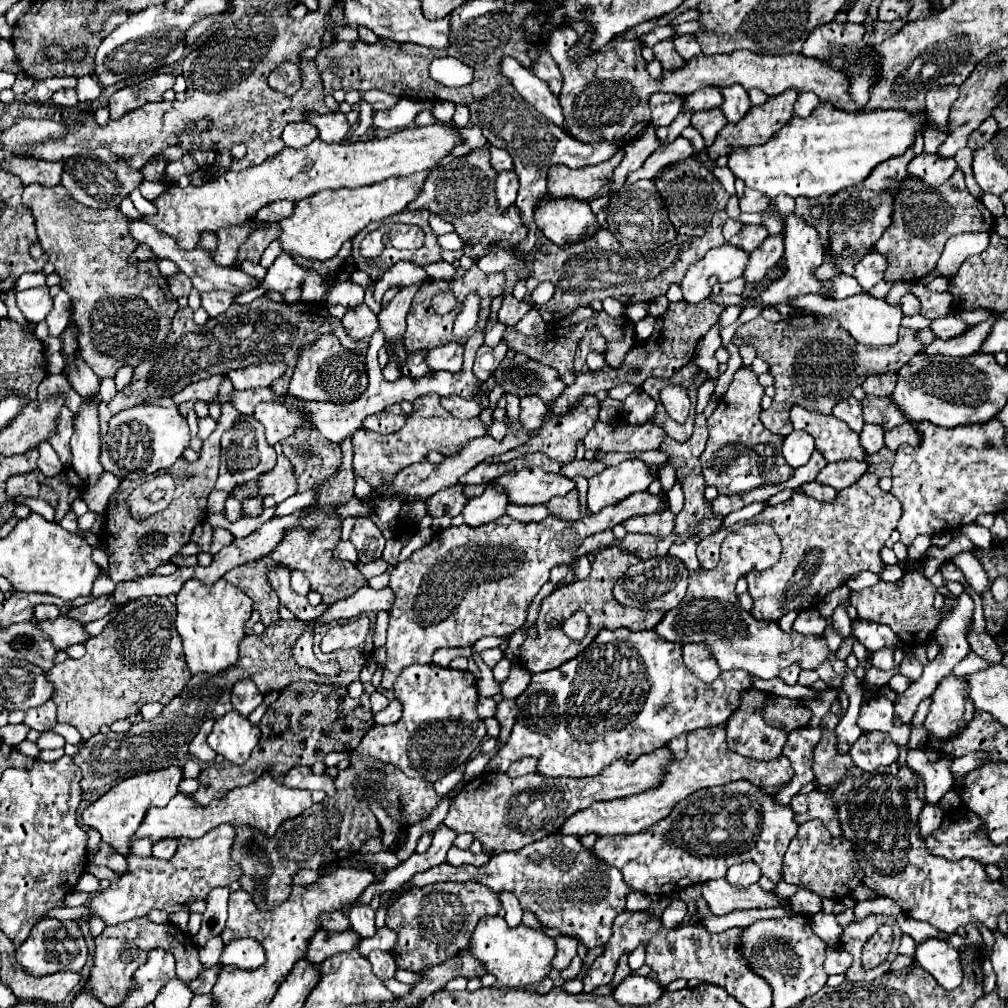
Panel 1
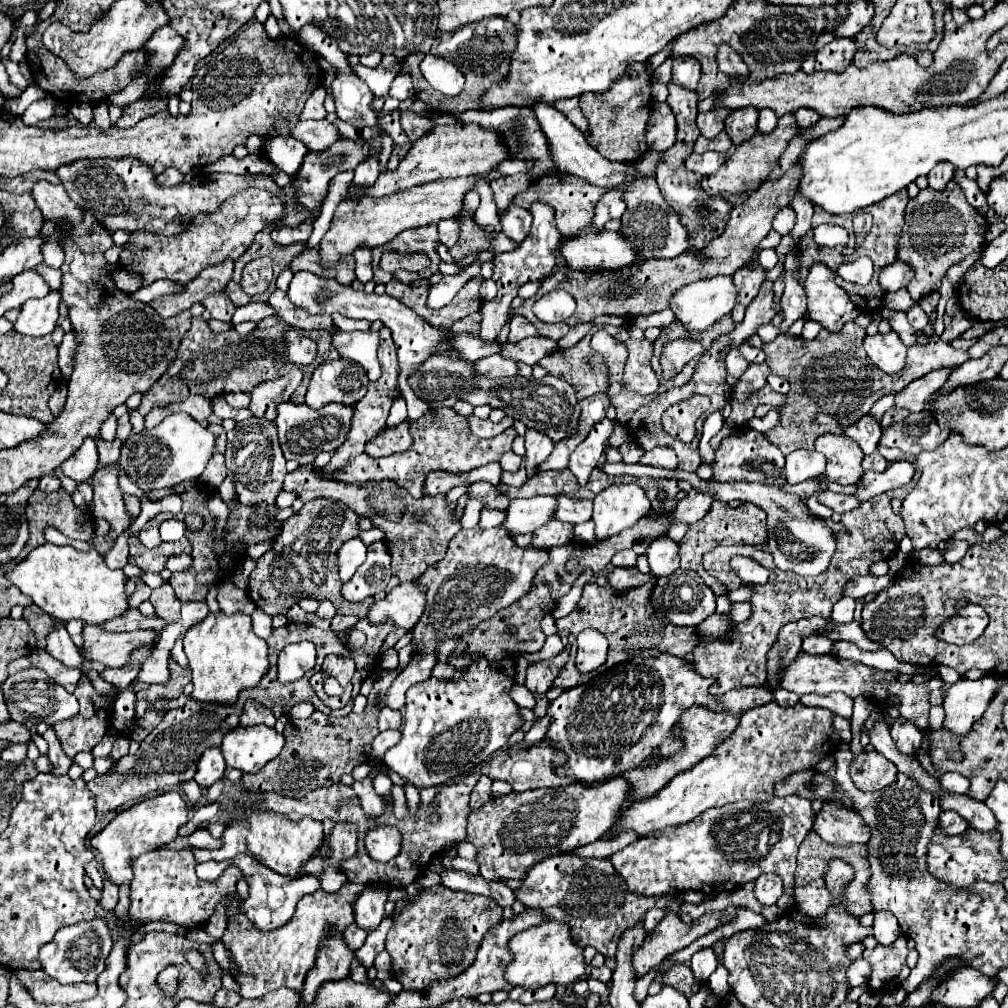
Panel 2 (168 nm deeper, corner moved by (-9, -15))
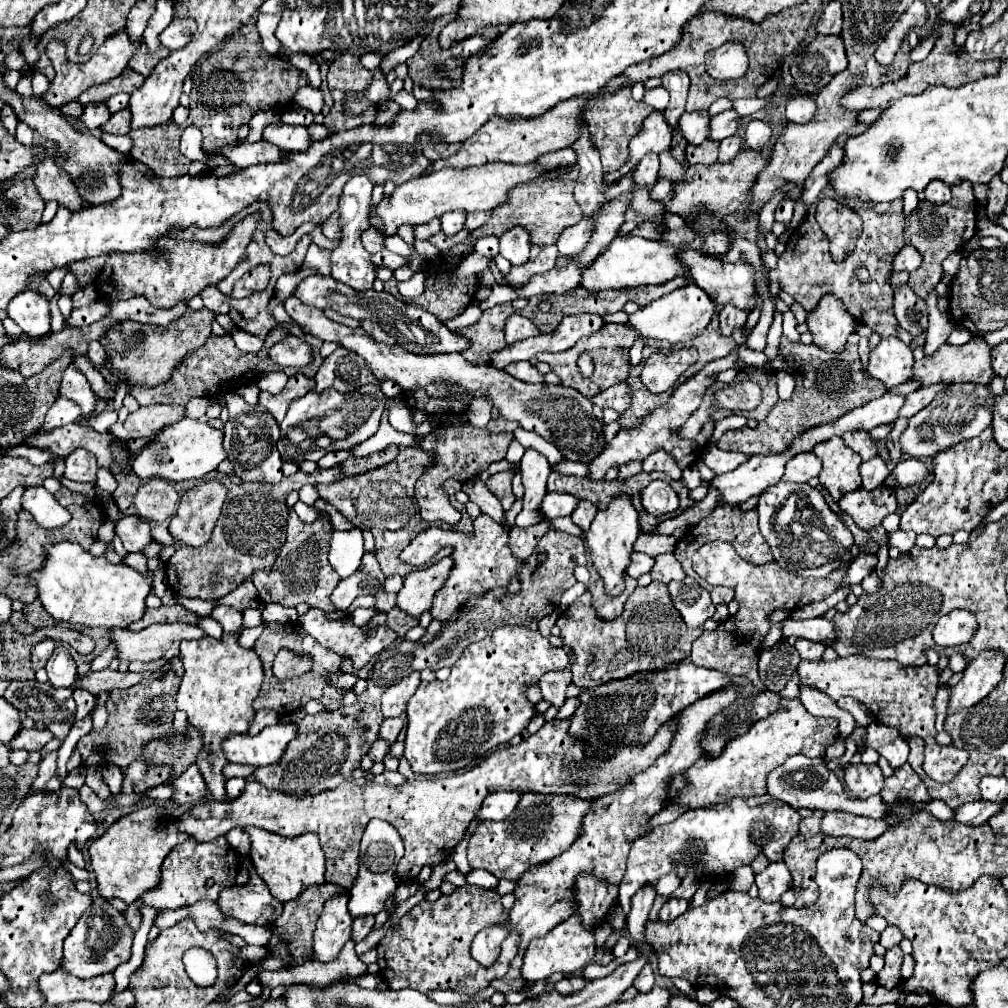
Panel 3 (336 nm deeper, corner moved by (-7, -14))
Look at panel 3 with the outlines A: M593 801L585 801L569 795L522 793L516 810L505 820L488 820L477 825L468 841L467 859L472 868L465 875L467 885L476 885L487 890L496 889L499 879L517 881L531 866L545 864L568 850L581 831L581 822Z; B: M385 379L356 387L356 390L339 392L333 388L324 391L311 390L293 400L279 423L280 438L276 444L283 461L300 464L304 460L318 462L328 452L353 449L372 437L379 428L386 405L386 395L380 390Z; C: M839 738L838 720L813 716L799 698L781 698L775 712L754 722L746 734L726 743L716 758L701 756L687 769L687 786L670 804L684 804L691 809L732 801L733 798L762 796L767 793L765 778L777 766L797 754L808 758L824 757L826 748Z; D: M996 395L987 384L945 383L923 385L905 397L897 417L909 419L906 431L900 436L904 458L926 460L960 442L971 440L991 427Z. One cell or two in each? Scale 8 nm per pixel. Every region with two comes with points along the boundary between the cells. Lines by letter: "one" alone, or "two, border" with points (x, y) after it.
A: two, border (472, 869), (485, 869), (498, 879)
B: one
C: one
D: two, border (947, 387), (944, 387), (909, 419)

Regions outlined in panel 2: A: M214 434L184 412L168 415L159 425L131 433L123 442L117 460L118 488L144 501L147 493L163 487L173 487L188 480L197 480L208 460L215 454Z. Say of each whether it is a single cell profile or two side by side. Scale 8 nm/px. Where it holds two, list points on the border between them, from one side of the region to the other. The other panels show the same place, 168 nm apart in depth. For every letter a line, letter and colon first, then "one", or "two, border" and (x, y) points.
A: two, border (119, 468), (133, 481), (146, 493)

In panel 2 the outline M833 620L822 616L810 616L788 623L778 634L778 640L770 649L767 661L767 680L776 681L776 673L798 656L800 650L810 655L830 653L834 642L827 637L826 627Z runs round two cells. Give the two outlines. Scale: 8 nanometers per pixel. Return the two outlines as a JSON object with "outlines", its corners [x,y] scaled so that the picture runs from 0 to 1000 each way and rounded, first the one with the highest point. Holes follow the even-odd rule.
{"outlines":[[[[804,611],[782,618],[772,629],[772,635],[764,644],[761,656],[761,675],[770,676],[770,668],[792,651],[796,637],[803,630],[816,630],[826,615],[815,611]]],[[[803,630],[796,637],[795,645],[804,648],[804,650],[817,650],[823,648],[826,644],[827,637],[816,630]]]]}

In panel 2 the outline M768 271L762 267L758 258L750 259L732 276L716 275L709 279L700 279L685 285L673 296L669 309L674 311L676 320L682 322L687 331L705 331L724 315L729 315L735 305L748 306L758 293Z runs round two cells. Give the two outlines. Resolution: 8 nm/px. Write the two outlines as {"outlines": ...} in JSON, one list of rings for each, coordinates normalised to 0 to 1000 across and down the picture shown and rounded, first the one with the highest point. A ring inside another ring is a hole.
{"outlines":[[[[752,256],[744,257],[736,266],[732,266],[726,275],[733,290],[731,302],[742,304],[752,291],[762,269],[756,265]]],[[[710,273],[680,283],[668,294],[664,307],[669,309],[671,317],[677,319],[682,328],[699,328],[718,313],[723,313],[732,300],[732,287],[726,274]]]]}

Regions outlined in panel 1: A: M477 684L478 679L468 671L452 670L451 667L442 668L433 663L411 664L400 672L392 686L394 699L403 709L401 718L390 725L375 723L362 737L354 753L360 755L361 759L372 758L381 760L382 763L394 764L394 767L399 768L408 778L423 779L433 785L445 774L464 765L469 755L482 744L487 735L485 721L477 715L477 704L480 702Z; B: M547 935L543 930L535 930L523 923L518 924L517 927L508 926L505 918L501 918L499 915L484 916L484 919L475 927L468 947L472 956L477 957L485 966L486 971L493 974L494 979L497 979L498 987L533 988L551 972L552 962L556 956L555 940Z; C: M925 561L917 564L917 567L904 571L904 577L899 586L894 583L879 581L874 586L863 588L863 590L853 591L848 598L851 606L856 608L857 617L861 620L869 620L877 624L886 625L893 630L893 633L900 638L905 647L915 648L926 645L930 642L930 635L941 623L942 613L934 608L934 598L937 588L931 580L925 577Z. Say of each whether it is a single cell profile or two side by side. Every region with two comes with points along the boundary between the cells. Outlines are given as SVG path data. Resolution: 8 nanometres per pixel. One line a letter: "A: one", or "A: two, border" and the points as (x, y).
A: one
B: one
C: one

